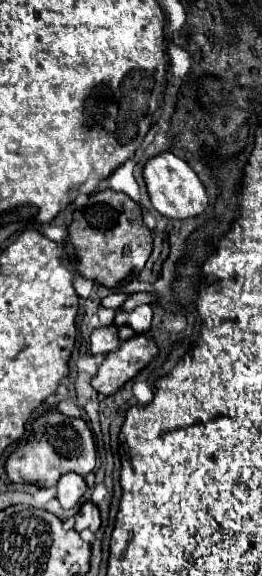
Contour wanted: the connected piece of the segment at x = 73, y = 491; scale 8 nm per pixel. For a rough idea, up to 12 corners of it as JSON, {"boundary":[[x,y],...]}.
{"boundary":[[75,473],[57,483],[63,509],[73,509],[87,491],[85,479]]}

